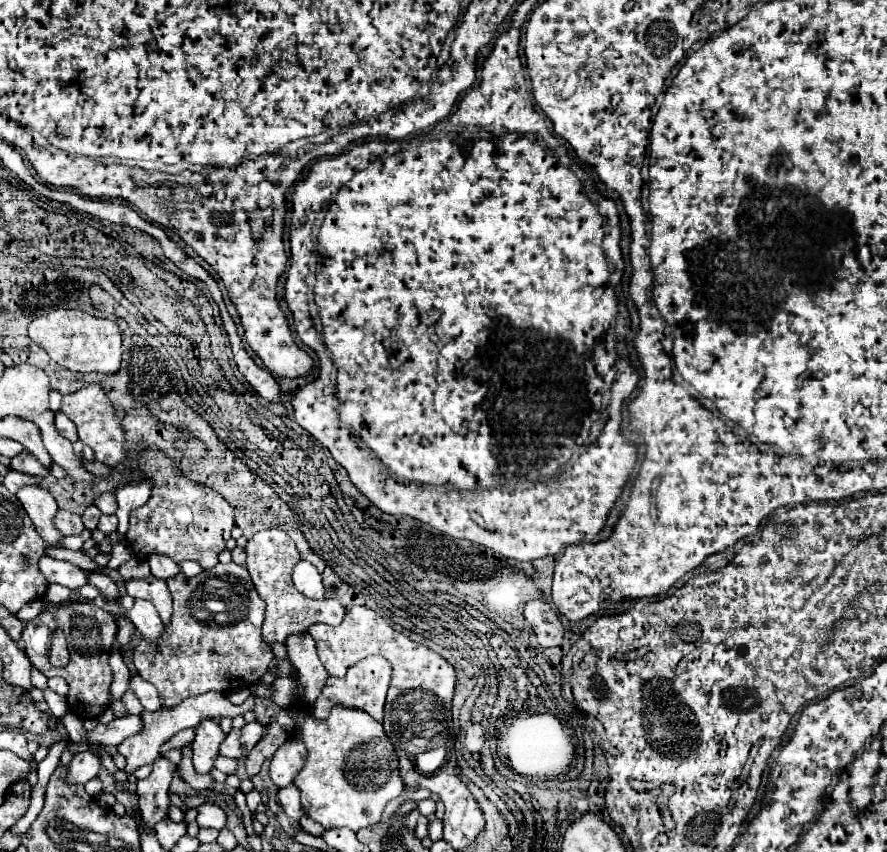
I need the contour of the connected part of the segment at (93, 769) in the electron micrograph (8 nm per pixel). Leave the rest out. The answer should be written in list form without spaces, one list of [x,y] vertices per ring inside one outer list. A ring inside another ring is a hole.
[[[83,751],[77,753],[73,757],[73,761],[69,763],[69,773],[67,773],[67,783],[69,785],[83,785],[89,779],[97,777],[101,769],[101,761],[97,759],[97,755],[93,751]]]

